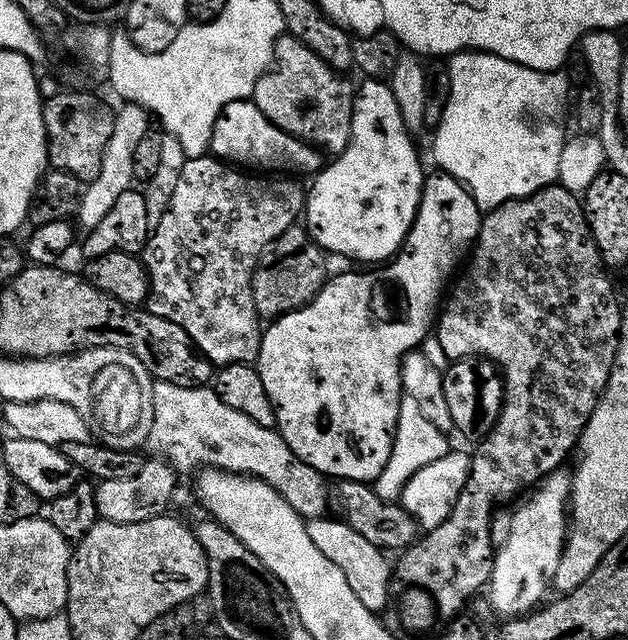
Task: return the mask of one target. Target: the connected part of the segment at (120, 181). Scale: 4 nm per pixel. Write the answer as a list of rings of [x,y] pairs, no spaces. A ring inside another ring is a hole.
[[[124,103],[121,106],[121,109],[115,110],[114,131],[110,131],[110,143],[106,143],[102,167],[98,167],[96,178],[83,186],[80,195],[78,218],[80,217],[81,230],[84,231],[98,227],[102,215],[110,211],[110,206],[116,202],[118,195],[122,195],[122,191],[131,189],[134,185],[134,151],[142,140],[142,135],[148,133],[150,114],[139,103]]]

